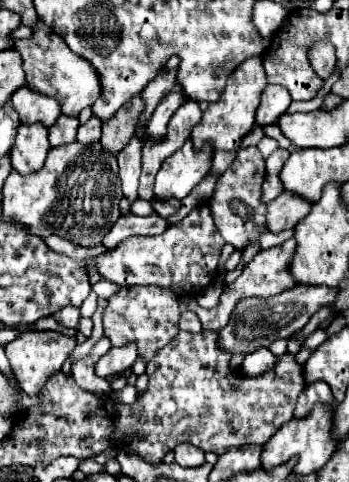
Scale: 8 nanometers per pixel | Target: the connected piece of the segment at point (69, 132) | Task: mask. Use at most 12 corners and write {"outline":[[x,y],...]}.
{"outline":[[59,116],[49,128],[51,146],[75,142],[79,120]]}

